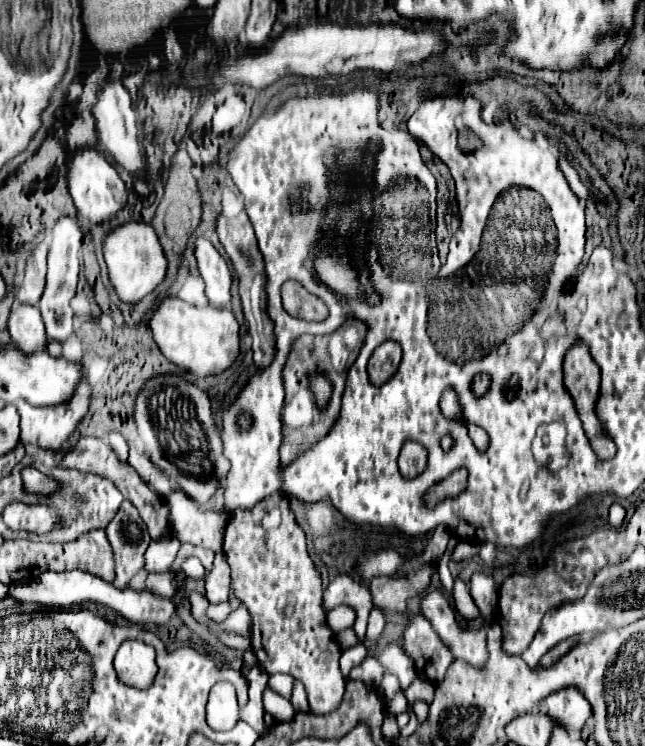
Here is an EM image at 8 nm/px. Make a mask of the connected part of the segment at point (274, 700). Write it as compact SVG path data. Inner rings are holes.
M270 688L264 690L264 696L262 696L262 704L264 704L264 712L272 714L274 718L278 720L290 720L294 716L294 708L288 700L284 700L280 694L272 692Z

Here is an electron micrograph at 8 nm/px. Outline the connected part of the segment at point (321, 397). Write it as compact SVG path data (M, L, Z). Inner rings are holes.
M314 370L308 374L308 382L310 382L310 390L314 392L314 400L318 400L318 408L326 408L326 404L330 402L330 380L326 380L326 376L314 376Z

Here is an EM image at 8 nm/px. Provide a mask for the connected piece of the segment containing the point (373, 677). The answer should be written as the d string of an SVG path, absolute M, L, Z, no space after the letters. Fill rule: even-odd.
M366 658L366 660L362 660L362 664L358 664L350 670L348 678L360 680L360 676L362 676L362 682L366 682L370 686L378 686L382 680L382 668L374 658Z

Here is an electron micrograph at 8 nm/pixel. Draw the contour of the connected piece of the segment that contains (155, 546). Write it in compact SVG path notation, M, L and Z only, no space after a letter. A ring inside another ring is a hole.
M166 534L162 536L158 542L150 542L148 550L146 550L146 568L144 572L150 574L150 572L166 572L170 570L178 550L180 550L180 540L174 538L172 534Z

